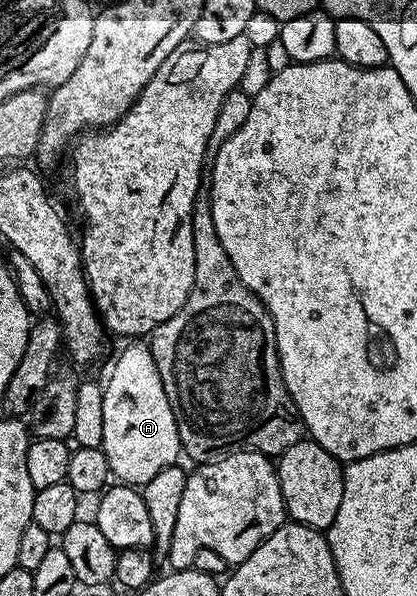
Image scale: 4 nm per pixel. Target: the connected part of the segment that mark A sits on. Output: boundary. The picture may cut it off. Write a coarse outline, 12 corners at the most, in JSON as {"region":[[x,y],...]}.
{"region":[[127,343],[103,385],[103,453],[142,487],[180,460],[150,344]]}

